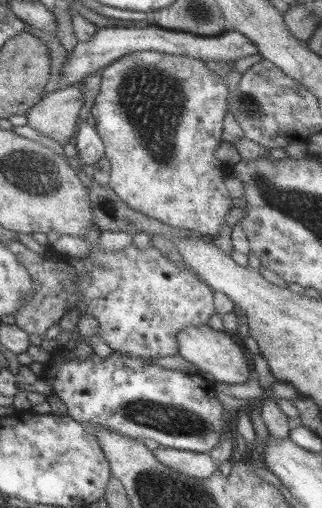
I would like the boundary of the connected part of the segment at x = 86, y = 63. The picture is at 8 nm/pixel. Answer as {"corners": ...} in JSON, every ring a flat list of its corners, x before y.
{"corners":[[149,24,145,28,121,26,98,27,98,31,88,41,78,41,72,47,72,51,67,53,65,56,66,59,62,64,62,69,60,70,58,84,61,87,80,84,88,76,88,73,102,70,110,62,119,60,121,56,141,50,153,50,154,52,187,56,201,61,210,59,236,61,244,56,259,54,258,48,250,40,242,36,239,32,229,29,214,36,202,36,180,30,163,29,154,24]]}

